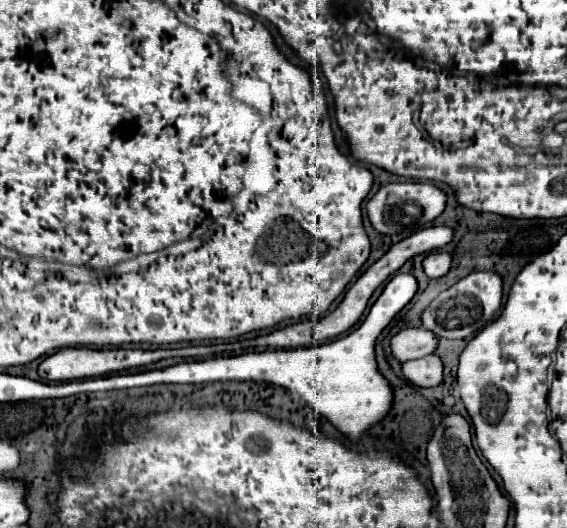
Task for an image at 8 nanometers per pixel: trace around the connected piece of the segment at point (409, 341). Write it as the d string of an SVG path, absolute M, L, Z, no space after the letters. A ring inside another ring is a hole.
M408 327L392 337L390 347L392 347L394 357L404 363L404 361L420 359L434 353L438 347L438 337L428 329Z

